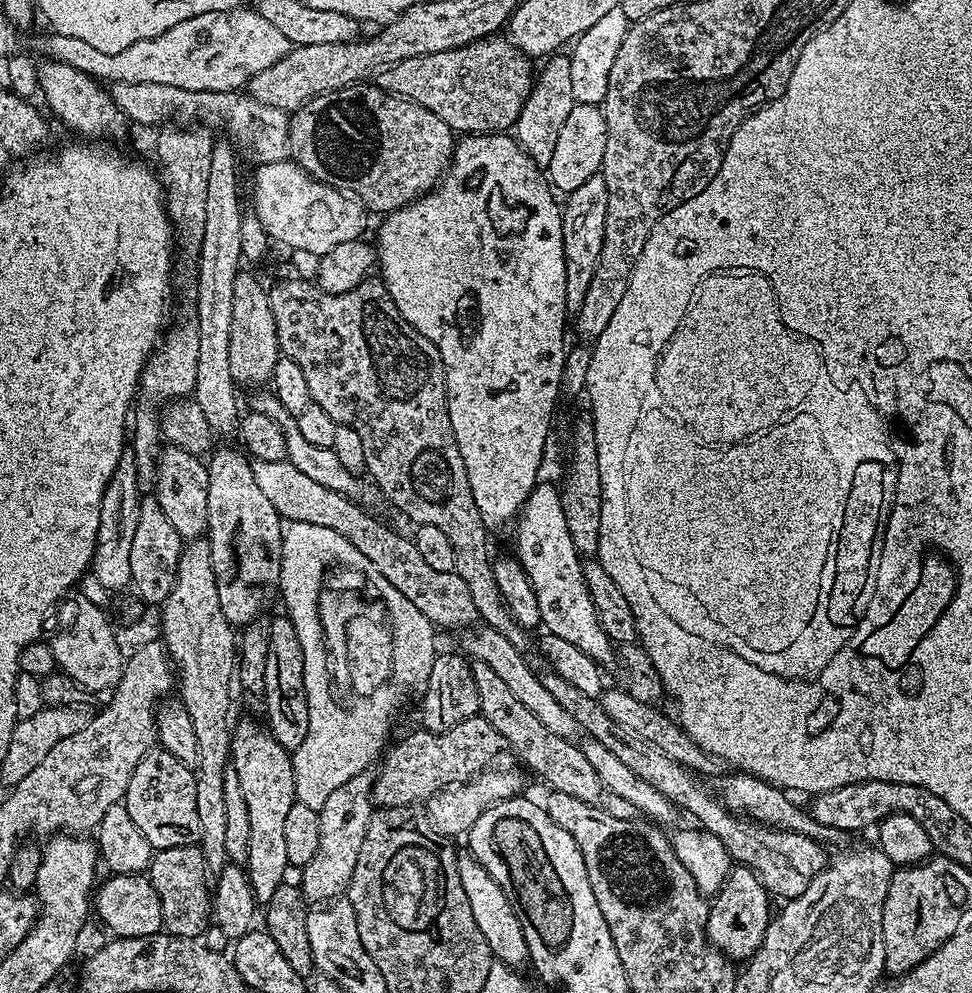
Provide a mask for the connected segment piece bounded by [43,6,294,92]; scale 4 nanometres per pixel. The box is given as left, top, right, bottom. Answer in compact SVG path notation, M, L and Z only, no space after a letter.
M241 6L230 10L214 10L206 14L194 14L194 18L186 18L186 22L178 22L178 26L170 26L162 34L154 38L142 38L134 42L134 46L126 46L126 50L118 50L118 54L102 54L85 40L70 38L61 32L52 32L44 40L44 56L50 60L58 60L76 70L82 70L102 82L162 82L162 86L178 86L182 90L198 90L199 92L235 92L243 89L254 74L262 74L266 66L274 66L293 48L290 38L285 38L274 26L270 26L267 18L256 12L255 7Z

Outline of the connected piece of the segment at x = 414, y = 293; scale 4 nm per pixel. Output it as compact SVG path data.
M468 134L463 138L455 141L452 149L452 161L448 163L448 168L440 177L440 183L435 189L427 192L424 196L419 196L413 204L407 204L397 210L397 212L389 212L383 217L384 220L380 224L380 233L374 239L374 247L378 257L378 276L383 280L386 290L390 294L390 298L394 302L394 306L398 306L398 310L402 314L402 318L406 318L406 322L410 322L410 326L414 326L414 330L418 330L418 334L422 334L426 338L430 338L430 342L434 342L436 349L440 352L440 357L444 363L444 385L448 391L448 406L450 408L450 426L454 430L454 438L460 447L462 454L462 462L466 466L466 474L470 478L470 494L474 494L474 506L478 506L478 514L482 514L482 522L484 527L489 530L500 528L503 524L511 525L513 521L519 517L526 498L530 498L532 491L536 489L540 472L540 463L544 460L544 447L548 444L548 431L552 428L552 411L556 408L556 399L561 399L562 391L562 374L564 357L566 353L566 345L564 346L564 319L569 319L570 313L566 306L566 262L563 258L562 250L562 222L564 221L564 213L561 205L556 204L557 197L554 195L554 189L546 179L545 173L542 171L541 165L534 163L522 149L520 144L511 135L508 134Z

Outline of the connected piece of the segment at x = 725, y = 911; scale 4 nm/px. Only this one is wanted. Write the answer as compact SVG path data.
M732 866L708 910L708 943L733 962L747 962L758 950L768 929L770 897L754 870Z

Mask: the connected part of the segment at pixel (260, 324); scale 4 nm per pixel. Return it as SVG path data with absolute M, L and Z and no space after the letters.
M242 270L234 278L234 307L230 317L230 374L240 386L267 385L281 355L278 328L274 326L274 314L270 311L268 301L268 288L254 273Z

